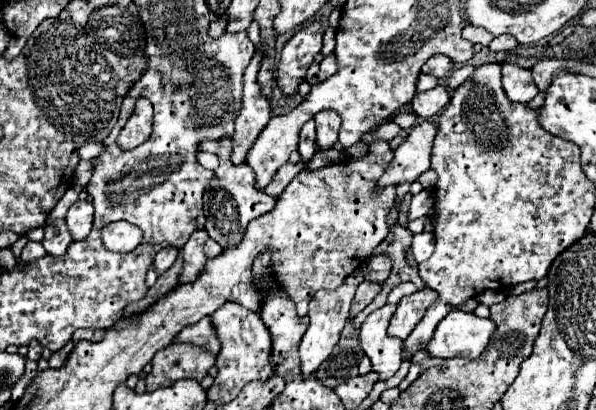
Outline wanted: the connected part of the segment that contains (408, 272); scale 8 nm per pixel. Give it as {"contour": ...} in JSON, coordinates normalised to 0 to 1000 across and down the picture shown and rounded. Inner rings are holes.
{"contour":[[[663,541],[656,551],[653,576],[633,600],[629,620],[653,620],[659,634],[659,659],[656,659],[656,673],[643,688],[643,707],[636,712],[636,722],[616,746],[619,761],[646,746],[653,712],[680,683],[700,693],[700,702],[710,702],[710,683],[700,668],[700,639],[690,615],[691,578],[688,561],[676,556],[669,541]]]}

